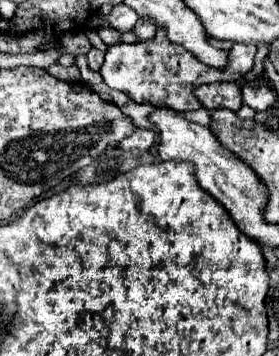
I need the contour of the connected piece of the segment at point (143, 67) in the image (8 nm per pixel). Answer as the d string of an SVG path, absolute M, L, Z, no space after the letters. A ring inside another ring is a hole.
M158 31L154 39L140 43L116 43L110 45L104 57L104 65L100 75L110 89L124 91L136 103L150 103L156 107L170 107L174 111L192 111L200 109L200 101L194 97L194 89L204 83L216 81L238 81L242 79L254 65L256 45L236 43L230 49L230 61L224 69L214 69L198 61L192 53L174 45L164 37L166 33Z

